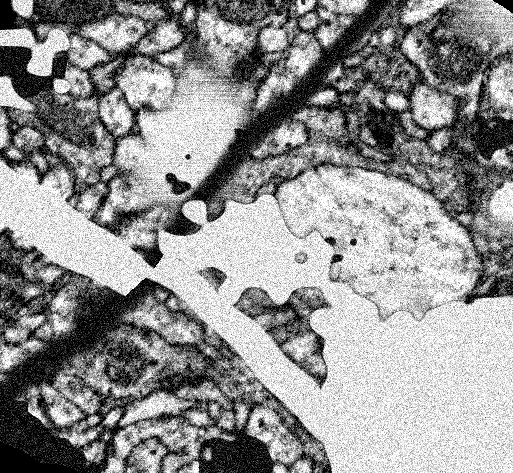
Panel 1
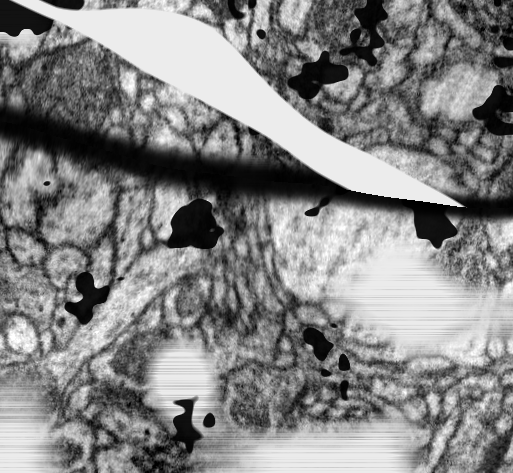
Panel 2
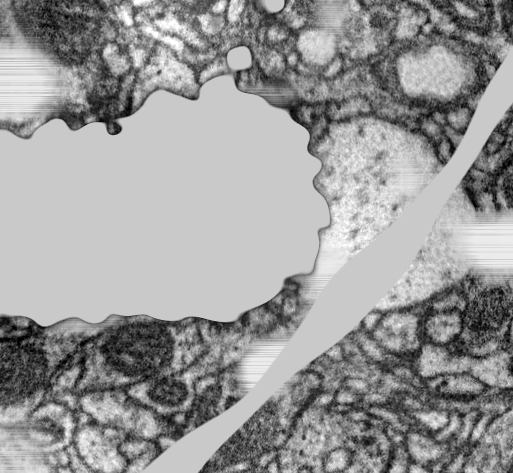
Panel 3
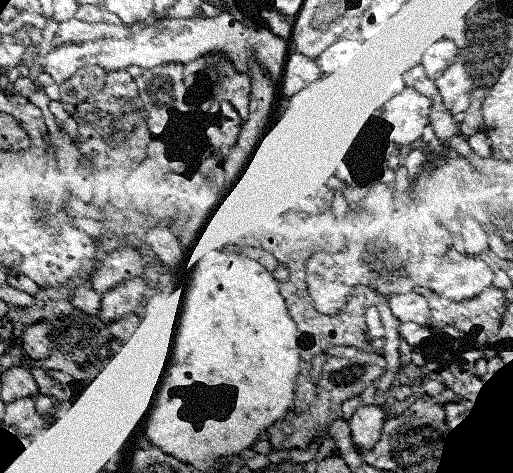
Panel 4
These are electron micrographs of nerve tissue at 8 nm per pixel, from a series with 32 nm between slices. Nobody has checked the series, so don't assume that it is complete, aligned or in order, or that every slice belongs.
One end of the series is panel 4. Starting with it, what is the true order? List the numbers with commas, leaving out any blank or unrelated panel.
4, 1, 2, 3

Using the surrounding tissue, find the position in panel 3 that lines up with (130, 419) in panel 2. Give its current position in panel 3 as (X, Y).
(116, 406)

